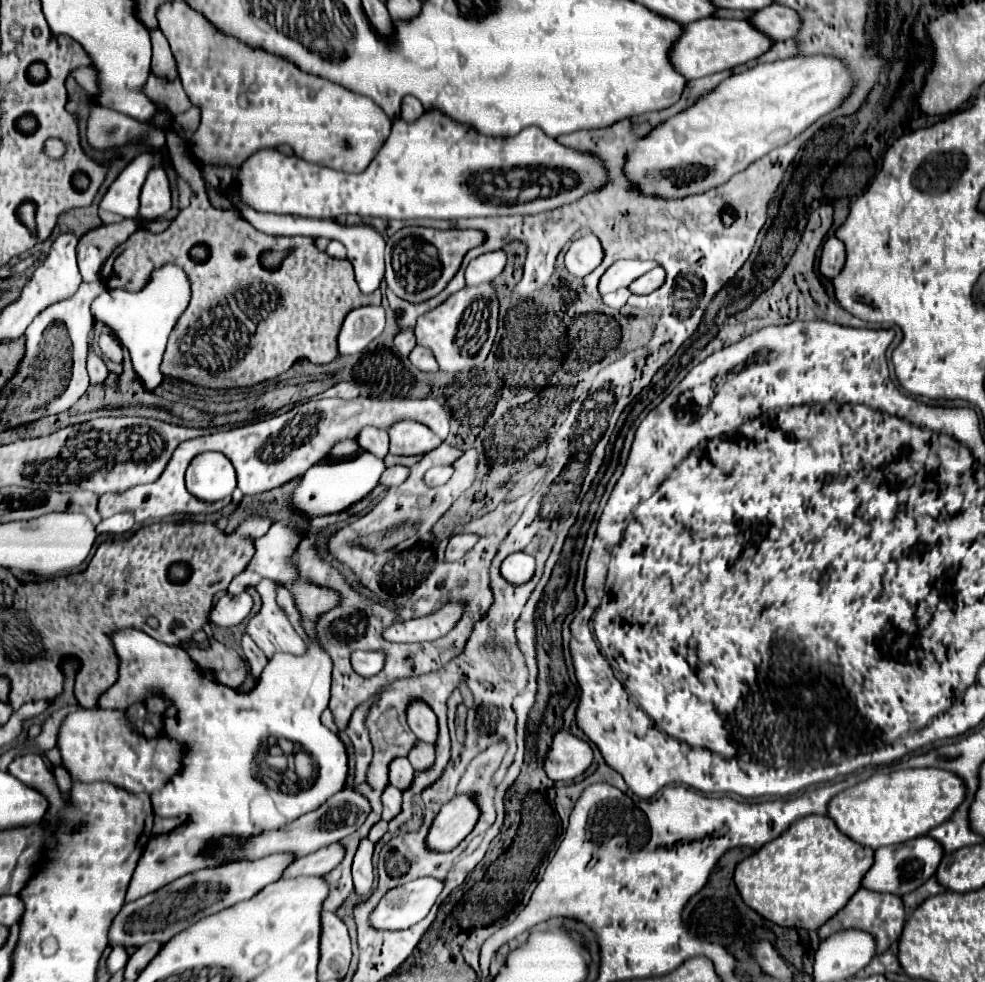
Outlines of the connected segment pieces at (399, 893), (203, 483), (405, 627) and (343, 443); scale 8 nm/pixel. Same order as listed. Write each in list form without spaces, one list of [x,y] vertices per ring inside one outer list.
[[[418,878],[390,890],[370,916],[378,930],[404,930],[424,920],[440,896],[444,882],[438,878]]]
[[[222,452],[198,454],[186,470],[186,488],[202,502],[216,502],[232,496],[236,472]]]
[[[450,600],[446,602],[440,610],[422,616],[422,618],[412,618],[406,622],[394,622],[392,626],[386,628],[384,638],[388,642],[432,642],[438,640],[438,636],[448,634],[462,618],[466,612],[464,600]]]
[[[340,440],[334,444],[332,448],[332,460],[344,460],[344,458],[352,458],[360,452],[360,444],[358,440]]]

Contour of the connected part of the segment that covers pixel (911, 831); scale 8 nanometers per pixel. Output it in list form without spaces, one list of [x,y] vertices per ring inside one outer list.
[[[908,768],[890,774],[874,774],[836,794],[828,804],[828,816],[834,818],[840,832],[854,842],[876,850],[928,834],[932,828],[948,822],[964,798],[966,784],[958,774],[940,768]]]

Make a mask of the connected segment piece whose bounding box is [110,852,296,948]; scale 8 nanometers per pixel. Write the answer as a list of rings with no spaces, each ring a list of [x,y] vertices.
[[[288,852],[270,854],[270,856],[264,856],[258,860],[230,862],[230,864],[218,866],[218,868],[206,868],[206,870],[192,872],[190,876],[178,878],[176,882],[172,882],[172,888],[168,884],[168,886],[160,888],[158,892],[144,896],[142,900],[124,904],[110,928],[110,946],[122,944],[126,948],[132,948],[132,946],[142,946],[152,940],[168,942],[182,930],[190,928],[194,922],[200,922],[202,918],[216,914],[220,910],[226,910],[242,900],[250,900],[268,884],[280,880],[284,870],[294,860],[296,860],[296,856],[288,854]]]

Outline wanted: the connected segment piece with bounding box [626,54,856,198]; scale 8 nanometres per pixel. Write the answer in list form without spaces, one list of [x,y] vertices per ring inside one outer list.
[[[792,56],[758,64],[726,78],[712,94],[634,144],[628,152],[626,174],[646,194],[678,198],[706,192],[840,108],[854,86],[848,66],[836,56]]]

